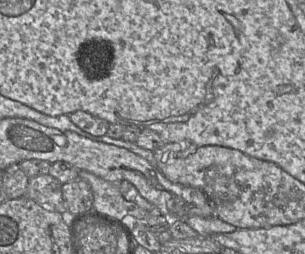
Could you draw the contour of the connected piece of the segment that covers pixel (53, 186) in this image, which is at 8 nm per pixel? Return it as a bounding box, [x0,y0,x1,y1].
[26,173,67,215]

